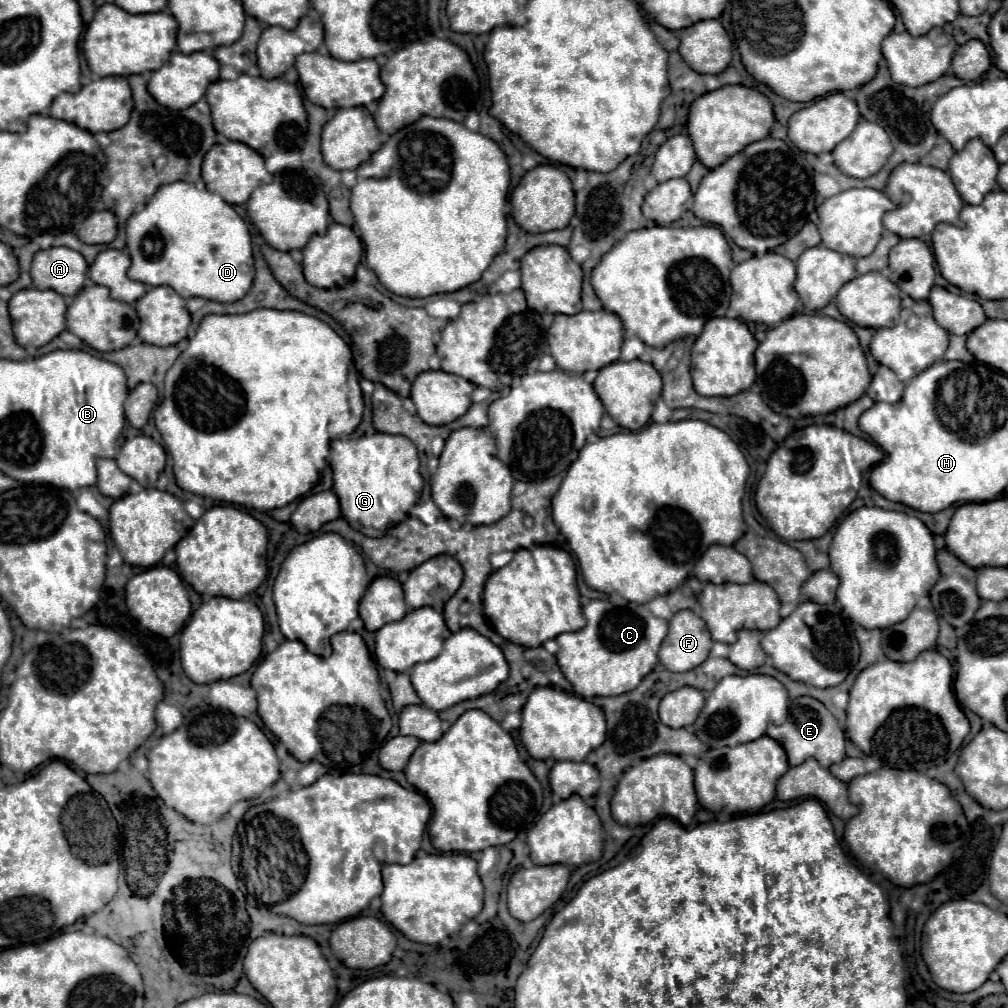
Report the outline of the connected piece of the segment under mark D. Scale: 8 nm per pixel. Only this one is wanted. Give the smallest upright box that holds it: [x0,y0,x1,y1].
[127,182,255,304]

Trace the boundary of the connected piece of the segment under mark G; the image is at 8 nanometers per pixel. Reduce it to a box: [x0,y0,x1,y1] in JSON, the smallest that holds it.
[331,432,423,538]

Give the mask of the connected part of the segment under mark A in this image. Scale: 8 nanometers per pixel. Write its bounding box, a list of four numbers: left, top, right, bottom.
[31,248,87,296]

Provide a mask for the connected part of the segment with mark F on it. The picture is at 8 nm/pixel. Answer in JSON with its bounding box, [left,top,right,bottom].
[659,610,713,672]

